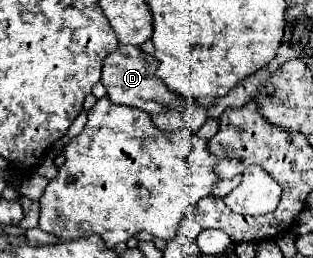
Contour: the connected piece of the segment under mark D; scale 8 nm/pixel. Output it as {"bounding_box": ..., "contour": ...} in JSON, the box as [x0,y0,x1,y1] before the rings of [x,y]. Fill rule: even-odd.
{"bounding_box":[101,45,193,115],"contour":[[[119,45],[117,51],[107,55],[105,61],[103,61],[101,83],[107,87],[107,95],[109,95],[109,99],[113,103],[137,107],[137,109],[143,109],[143,111],[147,111],[151,115],[171,111],[171,107],[189,107],[193,103],[191,99],[183,99],[183,97],[175,95],[173,91],[167,89],[163,79],[159,79],[155,75],[157,65],[159,65],[157,59],[153,55],[149,55],[149,53],[145,53],[141,47]]]}

